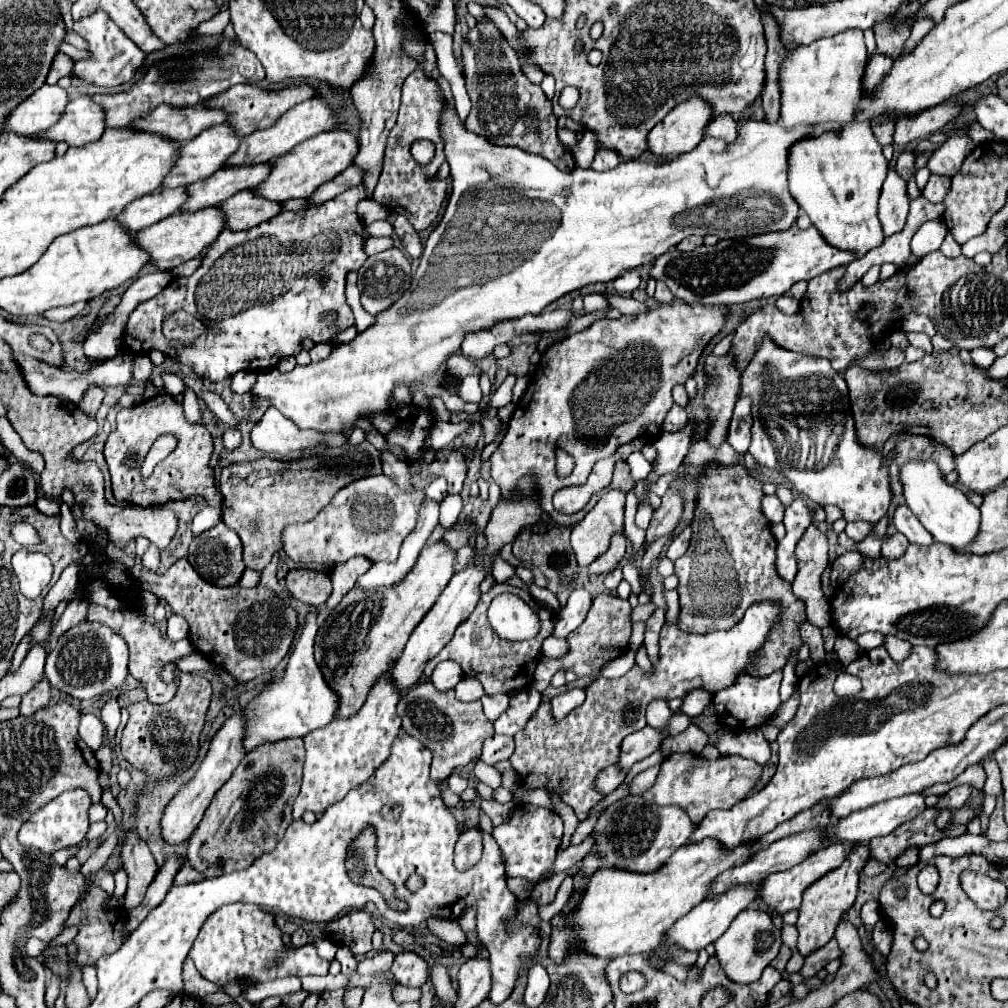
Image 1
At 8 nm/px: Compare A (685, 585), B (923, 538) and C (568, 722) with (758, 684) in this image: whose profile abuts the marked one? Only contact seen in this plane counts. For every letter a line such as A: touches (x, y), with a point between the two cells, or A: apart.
A: touches (763, 676)
B: apart
C: touches (730, 684)

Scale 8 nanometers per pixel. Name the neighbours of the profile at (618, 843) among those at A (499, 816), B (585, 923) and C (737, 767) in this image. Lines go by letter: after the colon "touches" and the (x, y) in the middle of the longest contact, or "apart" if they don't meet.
A: apart
B: touches (646, 872)
C: touches (669, 805)

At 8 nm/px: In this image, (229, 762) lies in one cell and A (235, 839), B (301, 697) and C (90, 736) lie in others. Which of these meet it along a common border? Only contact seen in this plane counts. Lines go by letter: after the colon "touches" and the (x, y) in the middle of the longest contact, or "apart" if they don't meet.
A: touches (215, 793)
B: touches (242, 732)
C: apart

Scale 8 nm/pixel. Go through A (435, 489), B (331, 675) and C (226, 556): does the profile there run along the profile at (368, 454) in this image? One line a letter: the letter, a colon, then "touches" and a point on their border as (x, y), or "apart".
A: apart
B: apart
C: touches (239, 538)

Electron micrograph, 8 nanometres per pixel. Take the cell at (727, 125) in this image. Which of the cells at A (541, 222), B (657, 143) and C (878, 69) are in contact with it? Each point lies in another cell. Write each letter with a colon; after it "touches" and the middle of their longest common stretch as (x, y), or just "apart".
A: touches (722, 138)
B: touches (707, 126)
C: apart

